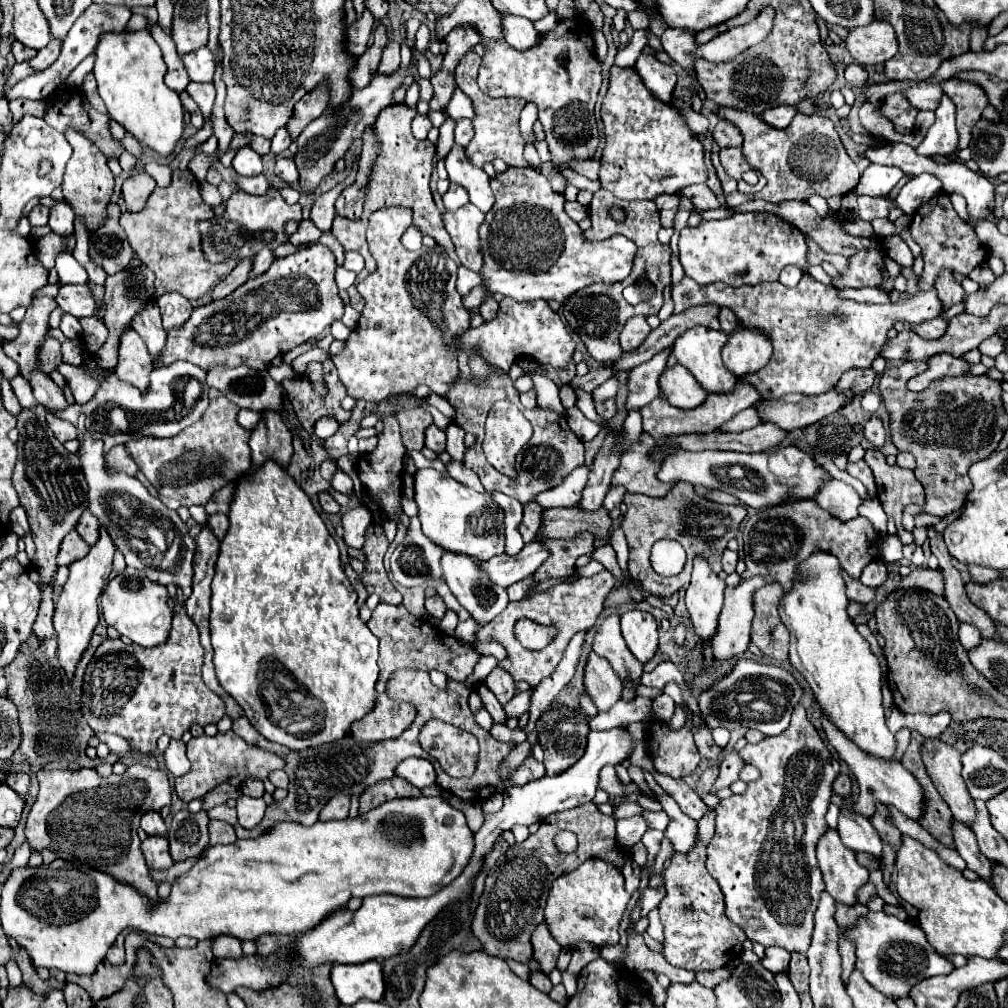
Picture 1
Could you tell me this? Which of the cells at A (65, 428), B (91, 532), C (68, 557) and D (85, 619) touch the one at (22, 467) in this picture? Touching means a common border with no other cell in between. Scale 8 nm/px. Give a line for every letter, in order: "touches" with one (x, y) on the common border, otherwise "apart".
A: touches (51, 430)
B: touches (79, 518)
C: touches (60, 545)
D: touches (52, 619)

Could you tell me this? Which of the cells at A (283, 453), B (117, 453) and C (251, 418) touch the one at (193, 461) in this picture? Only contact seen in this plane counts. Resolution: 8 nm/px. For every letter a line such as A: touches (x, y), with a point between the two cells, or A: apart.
A: touches (250, 448)
B: touches (131, 457)
C: touches (238, 422)

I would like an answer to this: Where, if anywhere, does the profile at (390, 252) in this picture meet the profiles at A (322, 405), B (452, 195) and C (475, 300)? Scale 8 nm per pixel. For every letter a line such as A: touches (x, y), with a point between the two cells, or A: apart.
A: touches (339, 376)
B: apart
C: touches (464, 305)

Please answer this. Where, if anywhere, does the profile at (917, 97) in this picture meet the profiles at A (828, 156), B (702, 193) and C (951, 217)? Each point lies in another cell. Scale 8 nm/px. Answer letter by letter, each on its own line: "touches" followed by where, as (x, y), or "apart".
A: apart
B: apart
C: apart

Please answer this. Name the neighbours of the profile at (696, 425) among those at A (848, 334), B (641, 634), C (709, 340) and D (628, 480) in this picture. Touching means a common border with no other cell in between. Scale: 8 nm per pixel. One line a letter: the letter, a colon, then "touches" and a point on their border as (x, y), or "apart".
A: touches (754, 386)
B: apart
C: touches (724, 393)
D: touches (650, 434)

